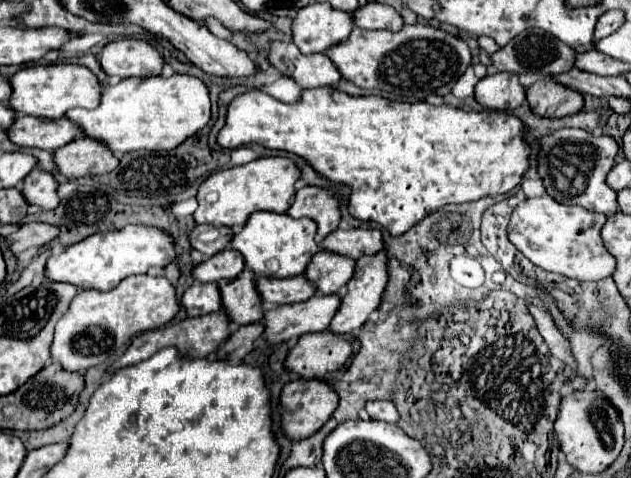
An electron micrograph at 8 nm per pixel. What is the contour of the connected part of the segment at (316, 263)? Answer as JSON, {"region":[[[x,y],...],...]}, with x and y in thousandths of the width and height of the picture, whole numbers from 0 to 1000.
{"region":[[[504,525],[488,550],[482,575],[504,613],[529,617],[545,609],[545,588],[558,579],[558,554],[561,546],[552,546],[552,538]]]}

